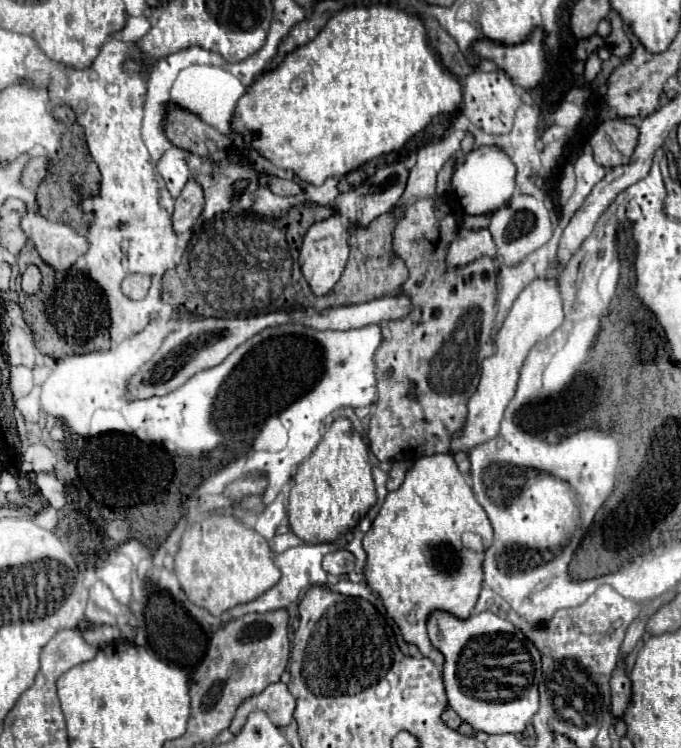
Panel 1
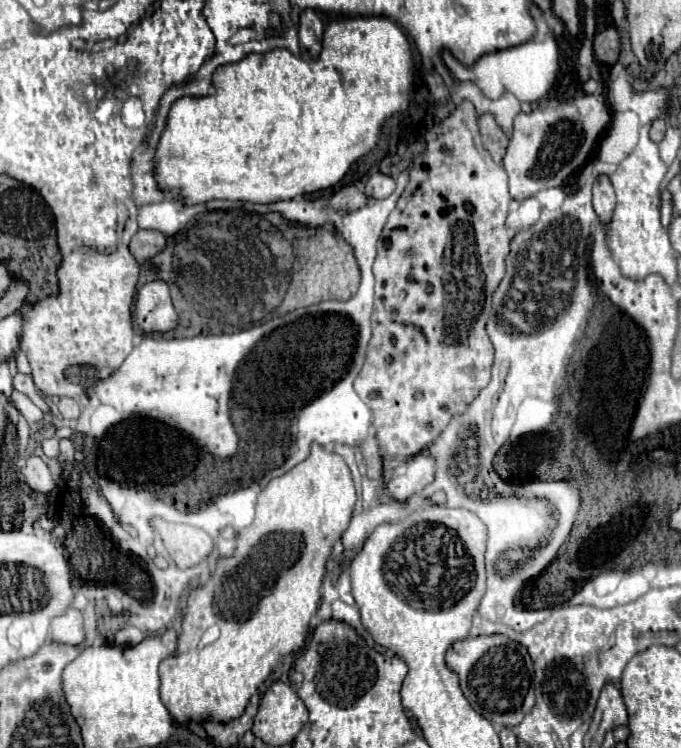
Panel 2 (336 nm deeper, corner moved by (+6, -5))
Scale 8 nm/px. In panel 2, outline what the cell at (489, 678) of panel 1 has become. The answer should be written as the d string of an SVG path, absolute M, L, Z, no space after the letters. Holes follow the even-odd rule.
M478 636L456 642L446 654L448 666L460 676L460 686L470 706L494 724L516 726L534 706L532 660L526 648L506 636Z

